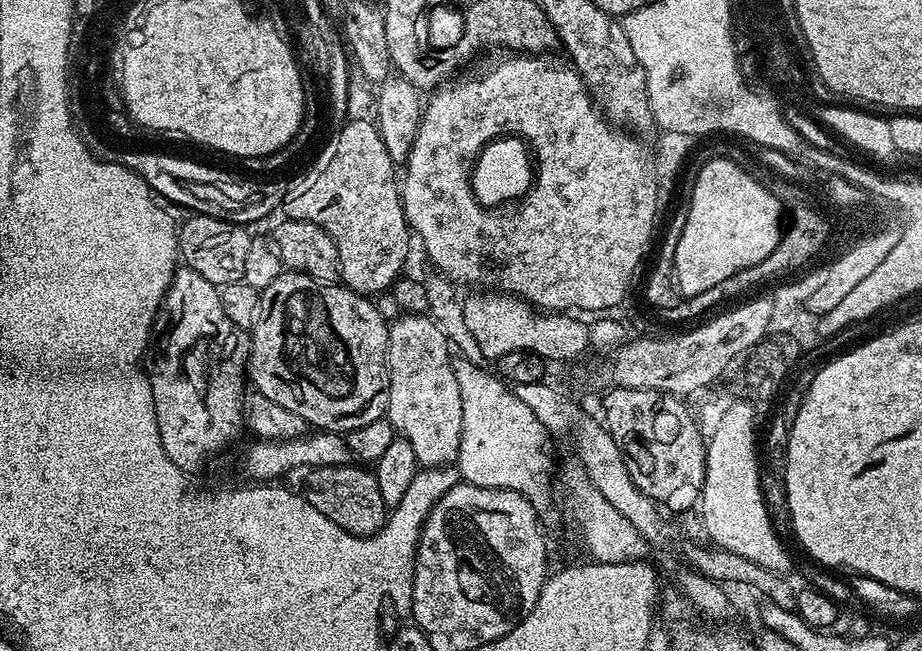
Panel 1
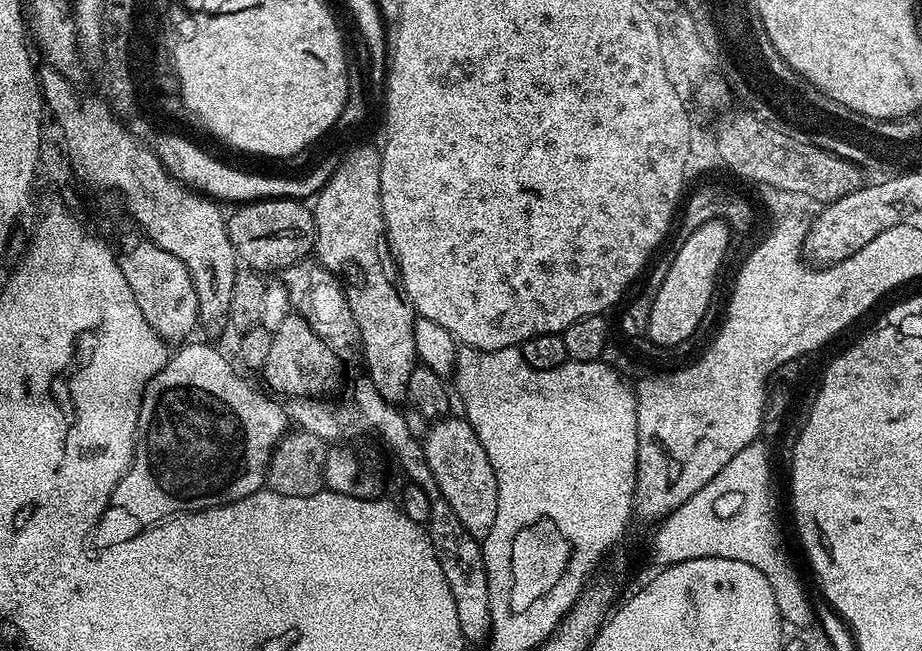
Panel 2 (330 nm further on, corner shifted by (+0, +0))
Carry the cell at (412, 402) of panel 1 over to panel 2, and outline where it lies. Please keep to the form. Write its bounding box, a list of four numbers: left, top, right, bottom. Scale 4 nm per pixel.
[422,419,498,534]

